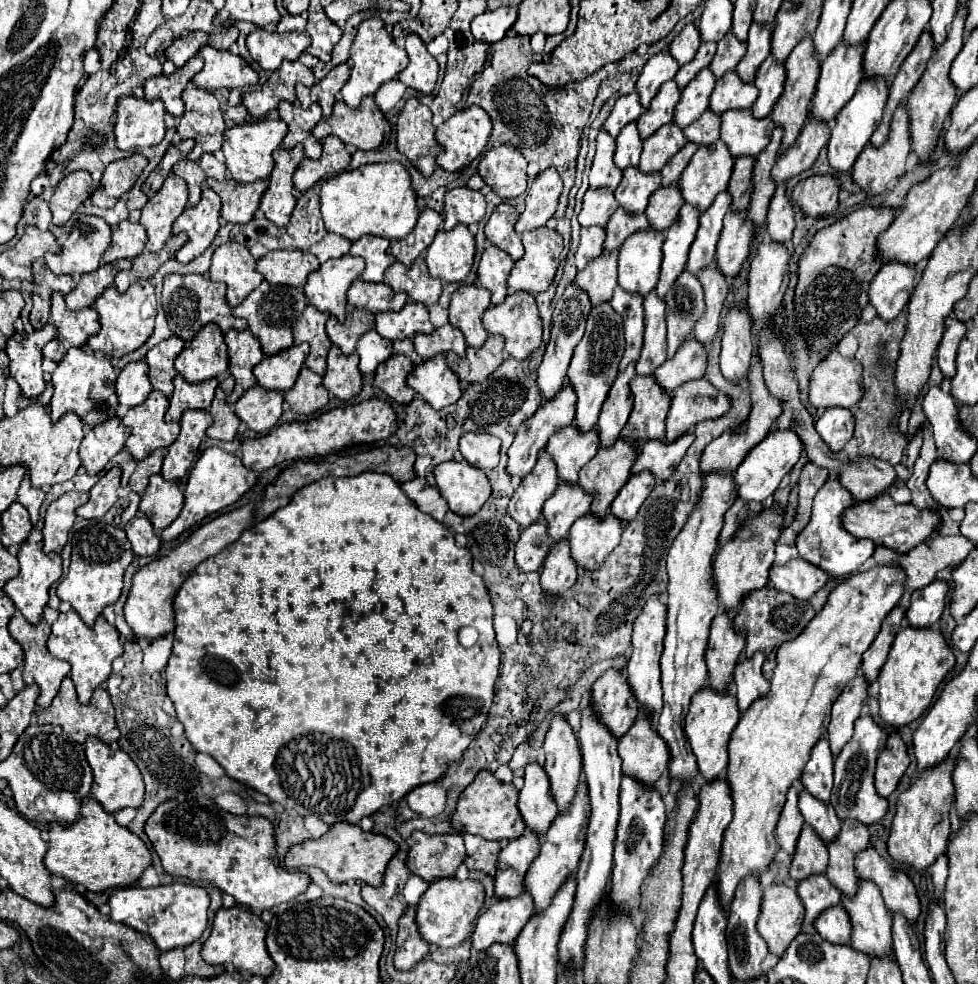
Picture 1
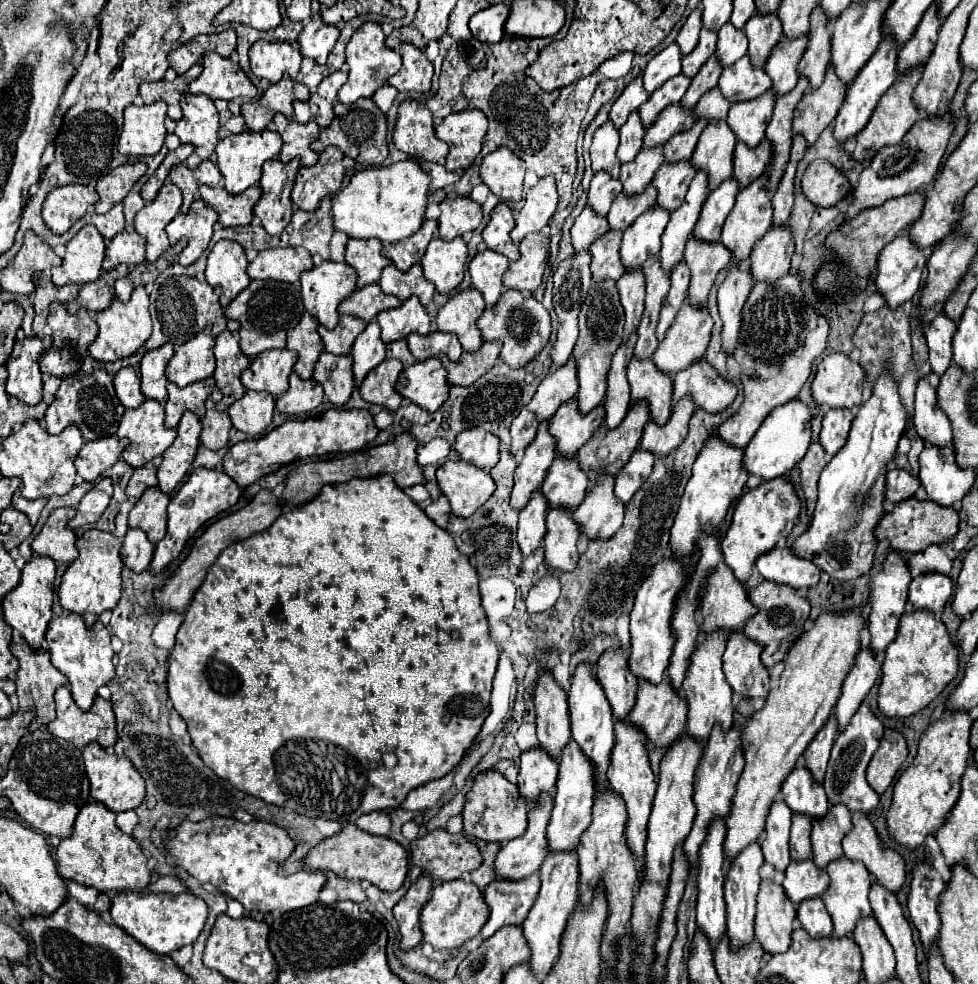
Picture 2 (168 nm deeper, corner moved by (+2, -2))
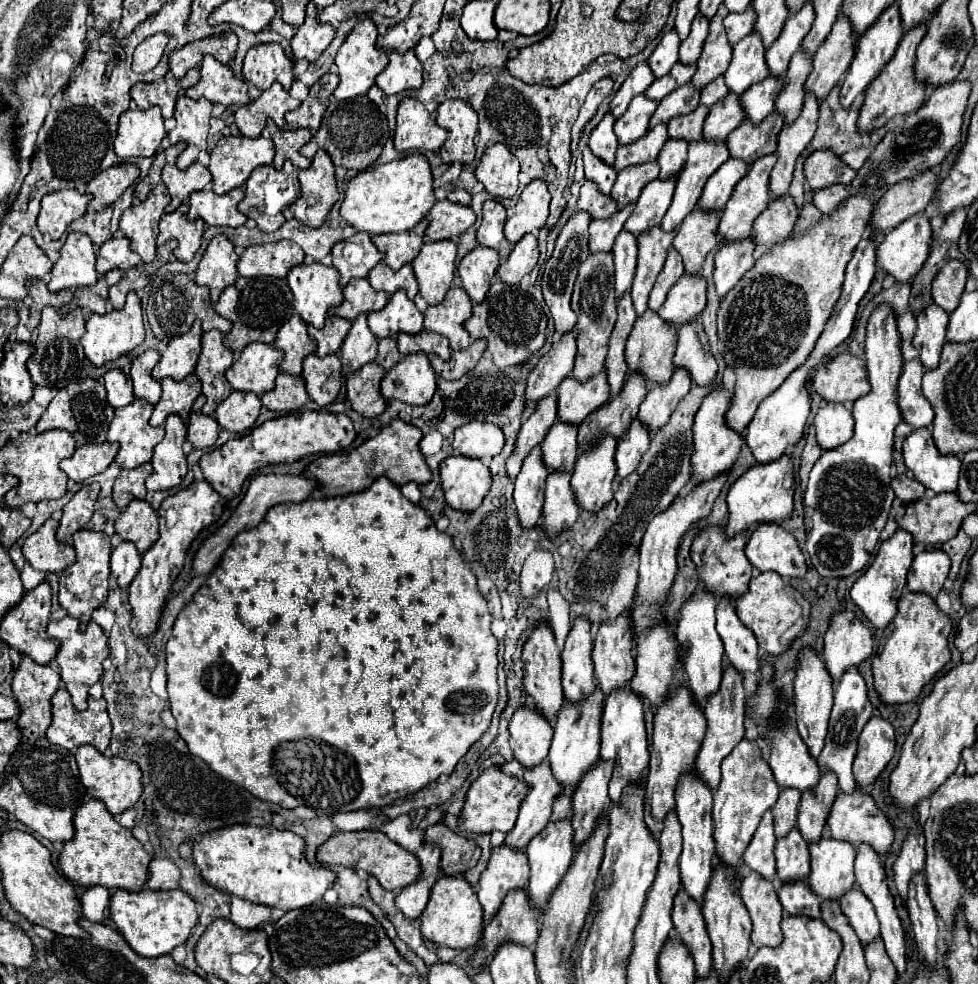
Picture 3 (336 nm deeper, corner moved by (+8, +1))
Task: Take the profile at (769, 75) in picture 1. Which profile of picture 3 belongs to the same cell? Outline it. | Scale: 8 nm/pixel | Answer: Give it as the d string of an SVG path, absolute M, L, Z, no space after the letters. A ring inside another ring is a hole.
M805 2L805 6L797 14L791 14L785 20L783 32L779 34L779 38L773 42L773 46L765 54L769 72L773 76L777 76L777 78L785 76L789 60L799 50L805 34L811 30L811 24L813 24L813 6L811 6L811 2Z

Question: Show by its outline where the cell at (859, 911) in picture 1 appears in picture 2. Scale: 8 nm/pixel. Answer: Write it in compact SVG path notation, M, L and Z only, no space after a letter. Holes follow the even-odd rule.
M839 857L839 859L831 861L827 865L827 873L829 873L829 879L831 879L831 887L827 887L827 893L823 893L821 899L827 907L827 911L831 913L831 919L833 919L833 925L835 925L833 935L845 937L847 933L851 933L855 929L857 919L873 913L871 905L869 905L869 897L867 897L871 883L873 883L873 877L861 861L851 861L847 857Z

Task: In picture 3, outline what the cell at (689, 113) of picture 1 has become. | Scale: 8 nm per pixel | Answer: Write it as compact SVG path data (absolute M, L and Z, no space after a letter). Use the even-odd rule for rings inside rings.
M721 6L721 10L717 12L717 18L713 18L713 22L709 22L709 38L705 40L701 58L697 60L697 72L691 78L691 86L695 88L703 88L709 82L713 82L717 76L721 76L729 62L731 62L731 46L725 38L725 30L721 30L721 18L725 16L725 6Z

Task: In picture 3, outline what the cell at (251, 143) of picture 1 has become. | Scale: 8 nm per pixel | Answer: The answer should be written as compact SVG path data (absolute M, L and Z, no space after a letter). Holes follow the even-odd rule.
M239 134L239 136L223 136L215 144L215 148L211 150L209 170L211 170L211 176L213 176L213 192L227 194L229 190L233 190L237 186L243 186L257 166L273 162L273 154L275 154L275 146L273 146L271 138L263 138L263 136L247 138L243 134Z

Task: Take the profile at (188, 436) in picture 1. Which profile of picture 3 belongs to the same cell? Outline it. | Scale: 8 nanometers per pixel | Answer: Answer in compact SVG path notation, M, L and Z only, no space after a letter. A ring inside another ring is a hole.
M169 414L165 422L165 438L155 446L151 464L153 474L147 478L147 490L169 490L183 482L187 474L187 456L183 442L187 440L187 428L179 414Z

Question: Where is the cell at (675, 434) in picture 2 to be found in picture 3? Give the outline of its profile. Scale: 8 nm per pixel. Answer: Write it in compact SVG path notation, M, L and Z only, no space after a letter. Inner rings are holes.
M681 368L675 370L667 386L651 384L649 394L645 396L645 402L641 404L639 414L637 414L639 422L643 422L649 432L663 428L669 422L681 398L685 398L689 390L691 390L691 378L687 370L681 370Z

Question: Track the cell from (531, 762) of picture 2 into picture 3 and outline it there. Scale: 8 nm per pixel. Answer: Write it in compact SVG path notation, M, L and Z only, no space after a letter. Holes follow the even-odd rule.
M523 706L515 710L509 722L509 732L513 738L515 760L525 768L535 768L547 760L549 742L553 738L553 726L533 708Z

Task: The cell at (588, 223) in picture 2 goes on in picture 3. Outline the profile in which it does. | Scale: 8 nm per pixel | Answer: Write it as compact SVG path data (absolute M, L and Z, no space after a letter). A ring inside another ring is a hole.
M585 182L581 186L581 196L577 200L577 210L589 212L591 220L607 220L617 208L609 196L603 196L593 182Z

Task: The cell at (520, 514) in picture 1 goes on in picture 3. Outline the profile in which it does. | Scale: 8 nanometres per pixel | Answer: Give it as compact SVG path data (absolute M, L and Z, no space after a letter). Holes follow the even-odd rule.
M551 394L549 398L543 398L539 406L529 414L529 418L521 424L519 438L515 442L515 450L507 460L507 476L515 478L517 472L521 470L523 460L529 456L529 452L539 446L549 428L557 422L557 396Z

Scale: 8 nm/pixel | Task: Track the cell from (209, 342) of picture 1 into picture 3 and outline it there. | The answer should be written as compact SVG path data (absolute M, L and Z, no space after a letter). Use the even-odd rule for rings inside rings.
M193 322L191 330L179 338L173 338L165 350L165 354L161 354L161 360L157 362L157 366L153 368L151 376L155 380L163 380L163 378L173 378L173 380L183 380L185 376L189 376L191 372L195 372L199 354L201 354L201 322Z

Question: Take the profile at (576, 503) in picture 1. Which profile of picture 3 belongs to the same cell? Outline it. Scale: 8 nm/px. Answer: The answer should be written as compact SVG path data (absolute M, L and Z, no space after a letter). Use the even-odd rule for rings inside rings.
M555 422L553 430L549 430L545 442L541 444L543 462L549 472L573 472L577 462L577 430L573 426L561 426Z

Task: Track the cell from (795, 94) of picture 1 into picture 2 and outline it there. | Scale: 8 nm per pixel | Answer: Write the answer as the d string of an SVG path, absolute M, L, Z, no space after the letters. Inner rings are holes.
M821 5L811 13L811 29L809 29L809 45L799 61L799 75L809 77L809 89L817 89L819 81L823 81L825 69L831 61L831 29L827 29L827 15Z

